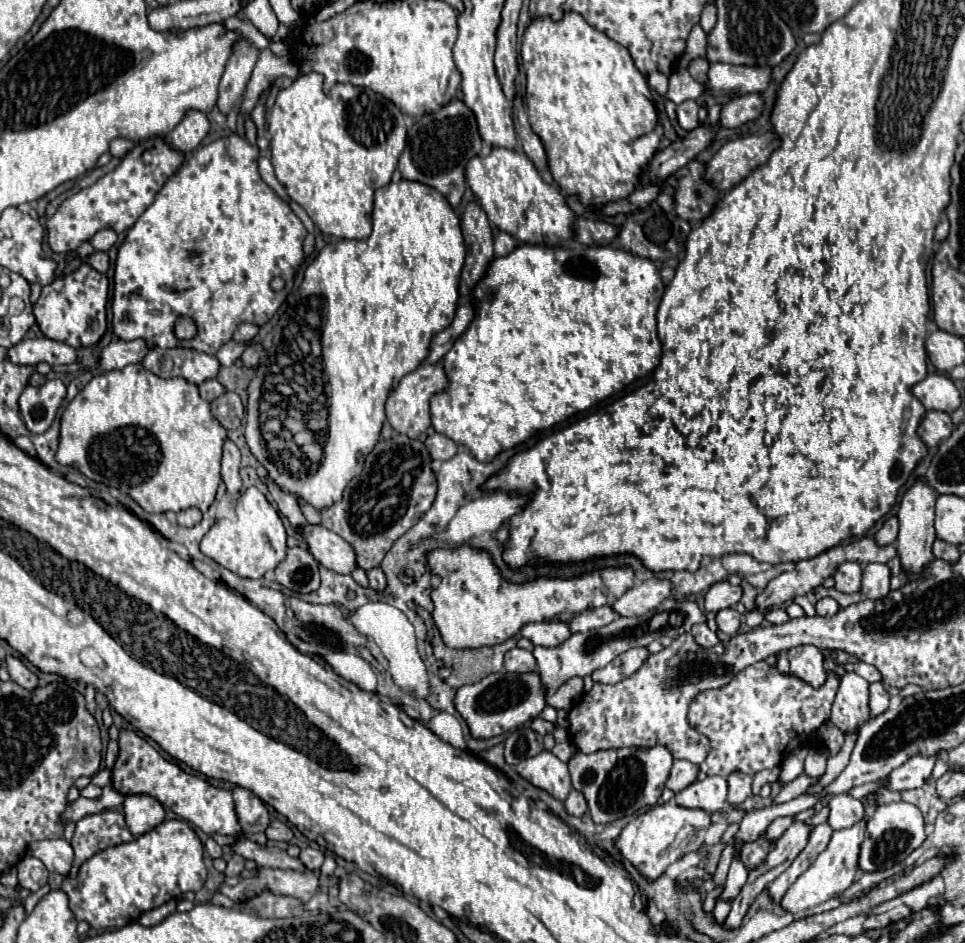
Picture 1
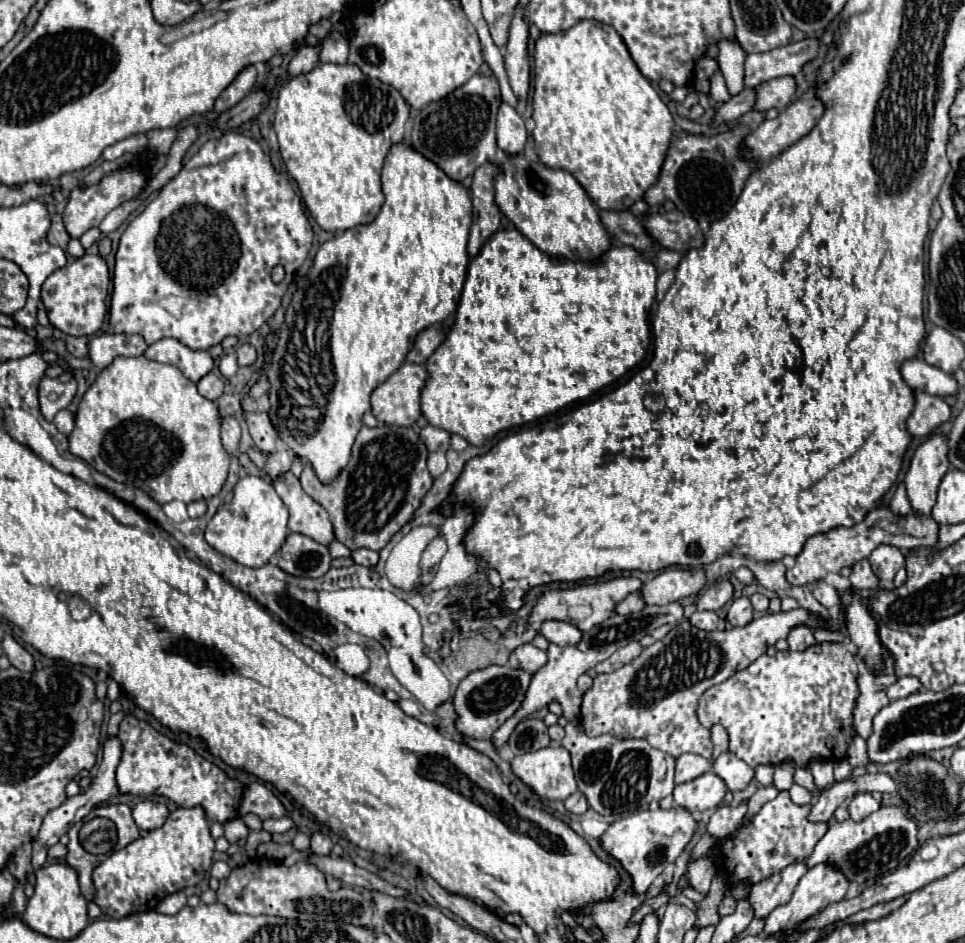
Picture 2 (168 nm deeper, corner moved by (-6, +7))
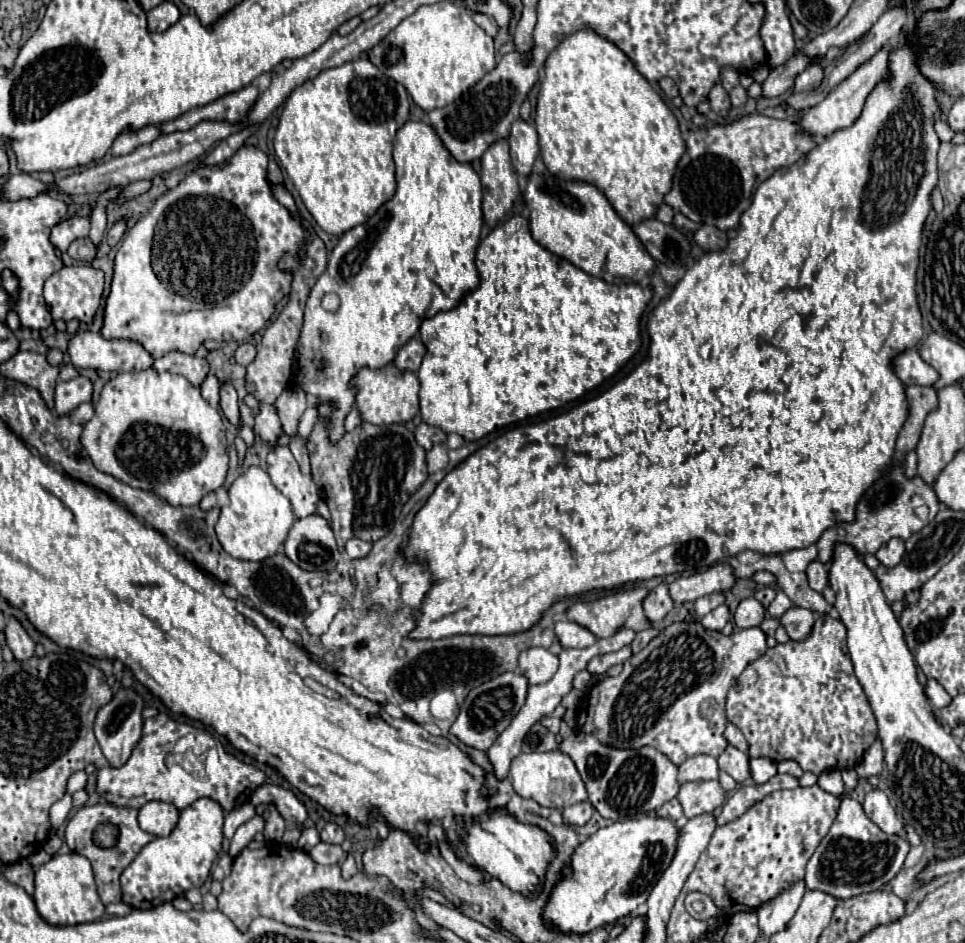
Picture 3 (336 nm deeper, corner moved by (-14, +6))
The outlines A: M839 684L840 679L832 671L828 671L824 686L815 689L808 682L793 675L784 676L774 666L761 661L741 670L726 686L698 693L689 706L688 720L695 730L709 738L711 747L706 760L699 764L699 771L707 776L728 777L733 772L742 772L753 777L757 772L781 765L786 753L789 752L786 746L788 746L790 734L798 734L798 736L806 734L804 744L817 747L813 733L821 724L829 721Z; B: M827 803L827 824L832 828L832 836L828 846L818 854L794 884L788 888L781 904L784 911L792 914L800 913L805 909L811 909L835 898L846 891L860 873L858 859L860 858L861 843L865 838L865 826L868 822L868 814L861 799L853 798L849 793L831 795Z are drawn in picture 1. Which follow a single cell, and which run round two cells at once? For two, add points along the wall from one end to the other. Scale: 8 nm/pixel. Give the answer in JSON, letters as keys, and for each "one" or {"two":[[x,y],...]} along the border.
{"A":"one","B":{"two":[[867,816],[865,815],[848,827],[833,831]]}}

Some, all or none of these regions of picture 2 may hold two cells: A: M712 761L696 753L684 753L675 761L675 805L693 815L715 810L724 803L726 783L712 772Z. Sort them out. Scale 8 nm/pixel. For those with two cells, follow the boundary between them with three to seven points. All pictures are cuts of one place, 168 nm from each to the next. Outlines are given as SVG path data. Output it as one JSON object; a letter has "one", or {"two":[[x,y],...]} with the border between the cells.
{"A":{"two":[[710,771],[707,770],[696,778],[675,784]]}}

